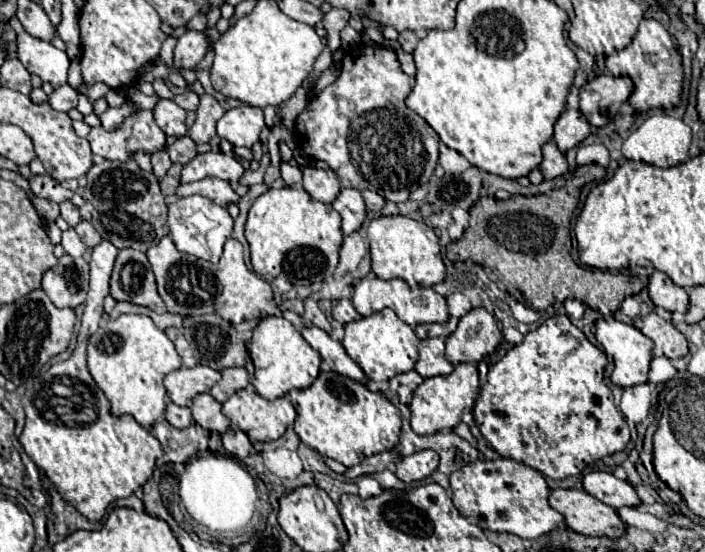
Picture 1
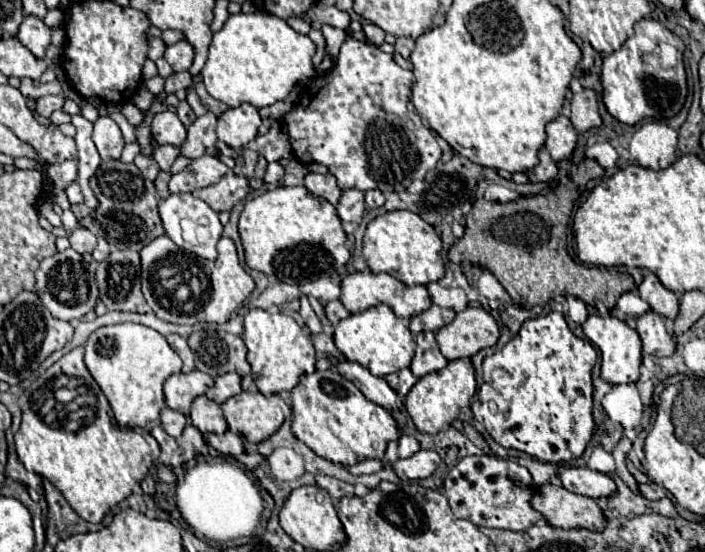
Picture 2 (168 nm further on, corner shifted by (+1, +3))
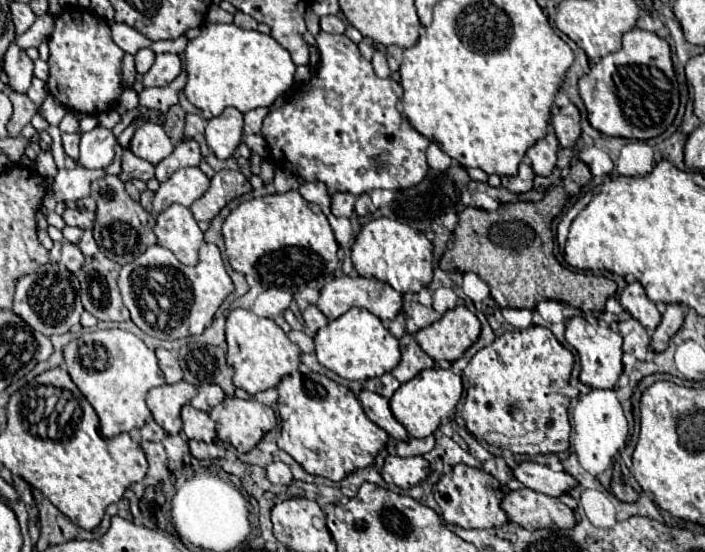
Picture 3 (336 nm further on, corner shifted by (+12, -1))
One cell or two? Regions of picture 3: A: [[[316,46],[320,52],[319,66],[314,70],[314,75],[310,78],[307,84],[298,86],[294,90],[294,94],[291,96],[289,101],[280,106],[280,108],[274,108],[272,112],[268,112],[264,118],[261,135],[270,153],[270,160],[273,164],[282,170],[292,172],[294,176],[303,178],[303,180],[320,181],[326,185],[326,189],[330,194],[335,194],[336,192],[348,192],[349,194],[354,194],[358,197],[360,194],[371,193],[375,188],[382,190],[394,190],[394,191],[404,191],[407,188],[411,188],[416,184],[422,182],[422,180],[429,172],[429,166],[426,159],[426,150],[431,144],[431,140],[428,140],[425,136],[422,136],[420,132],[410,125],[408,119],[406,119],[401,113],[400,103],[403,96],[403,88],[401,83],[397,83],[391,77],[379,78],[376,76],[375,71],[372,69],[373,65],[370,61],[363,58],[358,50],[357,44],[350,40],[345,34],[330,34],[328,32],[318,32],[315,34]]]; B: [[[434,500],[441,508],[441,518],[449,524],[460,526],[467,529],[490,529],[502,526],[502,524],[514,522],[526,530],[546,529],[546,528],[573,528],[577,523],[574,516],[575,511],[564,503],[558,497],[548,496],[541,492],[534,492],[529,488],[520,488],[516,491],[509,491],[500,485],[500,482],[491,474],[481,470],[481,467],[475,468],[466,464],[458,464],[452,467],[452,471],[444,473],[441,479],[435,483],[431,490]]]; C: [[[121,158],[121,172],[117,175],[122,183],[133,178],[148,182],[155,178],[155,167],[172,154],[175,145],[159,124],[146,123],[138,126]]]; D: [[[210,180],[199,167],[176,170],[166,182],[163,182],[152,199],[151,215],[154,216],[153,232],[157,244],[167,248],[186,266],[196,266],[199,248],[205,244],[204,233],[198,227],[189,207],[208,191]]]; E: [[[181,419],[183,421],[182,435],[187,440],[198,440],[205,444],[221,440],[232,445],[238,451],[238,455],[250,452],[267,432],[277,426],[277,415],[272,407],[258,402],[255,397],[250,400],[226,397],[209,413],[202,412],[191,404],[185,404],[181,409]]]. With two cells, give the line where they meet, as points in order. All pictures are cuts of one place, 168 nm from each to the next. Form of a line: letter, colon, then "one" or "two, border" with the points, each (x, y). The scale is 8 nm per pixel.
A: one
B: two, border (506, 491), (499, 502), (499, 507), (509, 521)
C: two, border (128, 149), (135, 155), (148, 161), (154, 167)
D: two, border (188, 207), (179, 203), (173, 203), (154, 216)
E: two, border (209, 413), (209, 417), (216, 425), (216, 437), (218, 439)

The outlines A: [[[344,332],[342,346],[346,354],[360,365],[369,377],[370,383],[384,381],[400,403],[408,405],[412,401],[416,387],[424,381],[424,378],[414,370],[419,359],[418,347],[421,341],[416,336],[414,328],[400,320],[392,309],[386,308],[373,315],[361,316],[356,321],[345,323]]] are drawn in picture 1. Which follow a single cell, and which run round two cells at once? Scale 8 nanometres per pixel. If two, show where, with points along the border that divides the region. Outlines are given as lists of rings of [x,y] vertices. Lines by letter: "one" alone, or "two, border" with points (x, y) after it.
A: two, border (413, 370), (410, 369), (396, 374), (387, 384)

